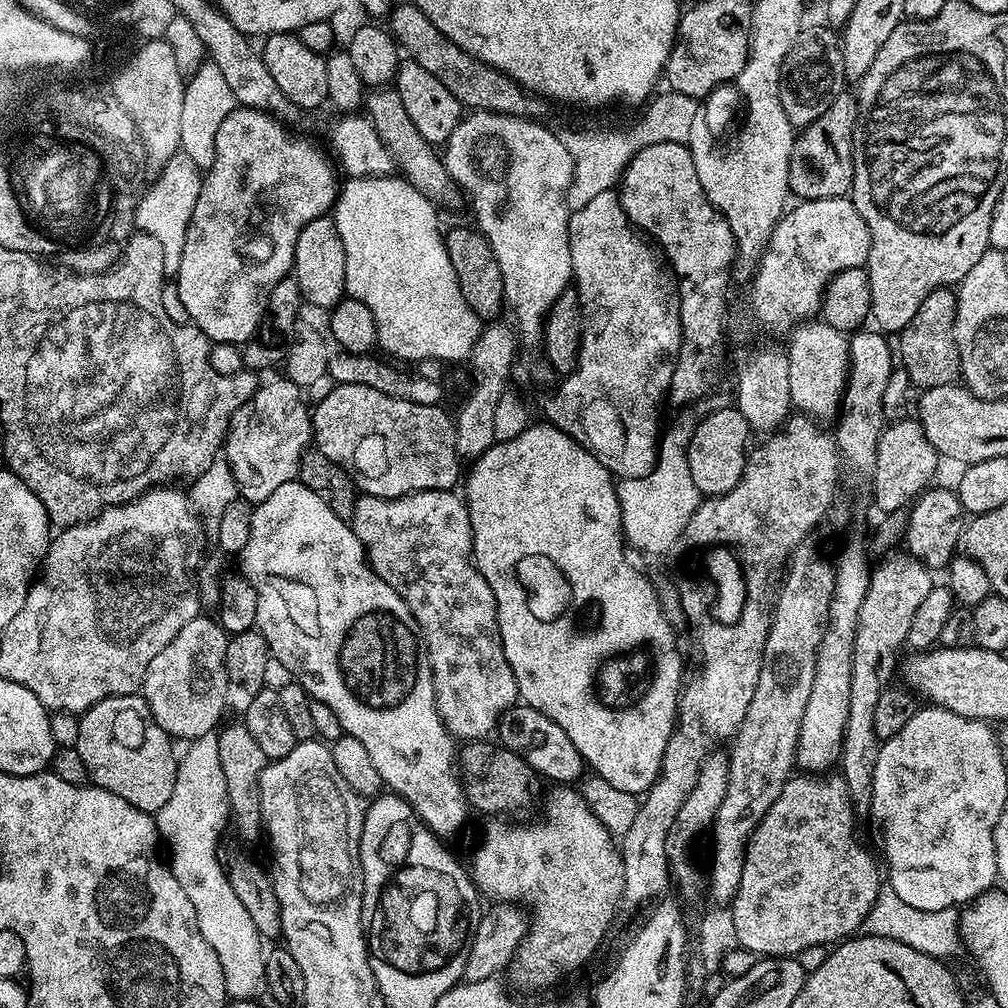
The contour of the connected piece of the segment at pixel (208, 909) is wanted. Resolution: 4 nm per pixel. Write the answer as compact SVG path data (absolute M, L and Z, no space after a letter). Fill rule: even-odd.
M215 735L198 737L187 745L184 756L179 757L176 765L176 781L174 782L174 794L155 813L156 827L160 829L163 843L168 844L172 851L170 867L174 878L186 890L186 898L194 906L194 914L198 918L198 926L202 930L202 938L210 942L214 954L218 954L218 962L222 962L222 978L224 979L225 993L232 1000L251 1000L259 997L264 982L264 957L266 955L266 944L262 939L260 931L254 926L250 919L250 913L238 902L238 894L234 894L234 886L230 886L228 873L225 865L220 864L216 857L216 851L220 848L220 835L224 827L229 827L230 813L228 811L228 795L226 794L226 777L222 774L222 758L218 758L218 742Z

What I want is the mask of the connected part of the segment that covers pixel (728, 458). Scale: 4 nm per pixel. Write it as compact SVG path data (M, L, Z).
M735 406L716 408L696 425L688 447L690 478L698 486L701 497L721 496L738 484L744 473L744 462L750 451L748 420Z

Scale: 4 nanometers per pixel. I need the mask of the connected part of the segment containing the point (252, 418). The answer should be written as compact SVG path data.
M287 378L274 380L266 385L263 383L228 421L224 456L231 465L232 472L240 479L237 485L239 497L248 500L249 505L255 506L268 500L279 486L284 486L299 477L302 454L308 451L313 441L311 409L309 405L304 404L302 392L303 389L298 384Z

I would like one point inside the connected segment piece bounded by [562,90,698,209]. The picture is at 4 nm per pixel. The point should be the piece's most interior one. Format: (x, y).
(598, 158)

